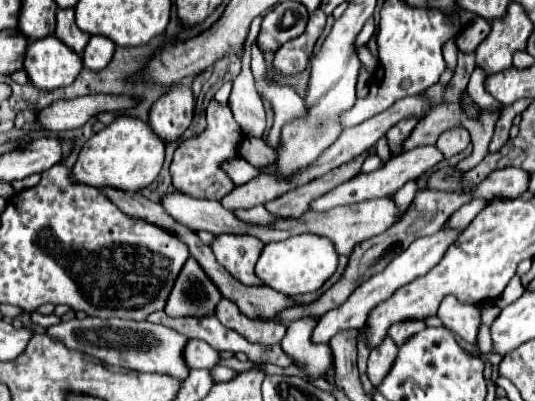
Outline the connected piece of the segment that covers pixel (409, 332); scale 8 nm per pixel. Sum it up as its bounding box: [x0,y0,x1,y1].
[388,319,426,345]

